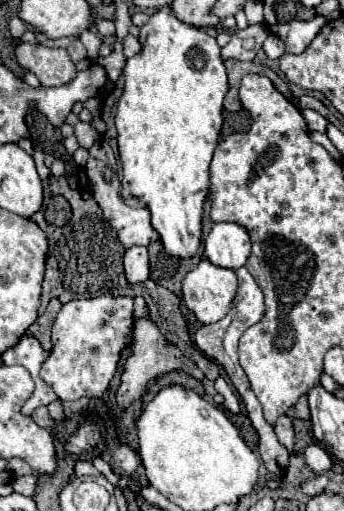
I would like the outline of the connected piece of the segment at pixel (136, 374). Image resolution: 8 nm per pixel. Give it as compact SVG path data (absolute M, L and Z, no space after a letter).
M148 316L134 322L134 334L132 334L132 344L130 344L130 348L132 348L132 356L128 356L126 362L124 362L124 374L122 374L122 378L120 378L120 388L116 390L116 402L118 402L118 406L122 406L122 408L128 408L134 400L140 400L140 398L146 394L148 382L150 382L152 378L160 376L160 374L168 374L168 372L172 372L172 370L184 370L184 372L190 374L192 378L196 378L196 380L200 380L200 382L204 380L202 370L198 370L192 360L184 358L184 354L182 354L176 346L168 344L166 338L164 338L164 334L152 324L152 320L150 320Z

